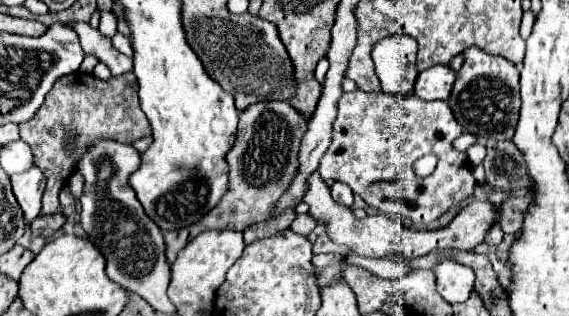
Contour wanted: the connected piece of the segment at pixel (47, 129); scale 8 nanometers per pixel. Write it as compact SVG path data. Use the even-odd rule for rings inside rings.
M76 72L70 76L62 76L56 80L54 88L46 94L44 104L38 108L36 116L28 122L20 124L20 138L32 148L34 152L34 166L38 166L46 176L46 190L42 198L42 212L40 214L54 214L60 206L58 194L66 186L68 178L76 170L76 162L86 152L96 138L114 138L126 144L132 144L138 138L150 136L150 124L146 114L138 104L138 82L132 72L122 76L112 76L112 82L98 80L92 74ZM66 134L78 134L78 150L70 154L66 146Z

